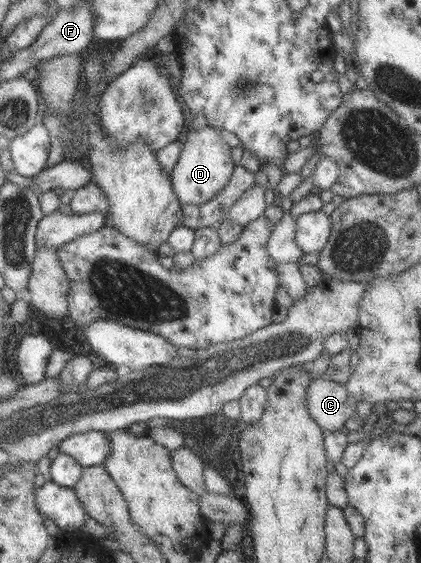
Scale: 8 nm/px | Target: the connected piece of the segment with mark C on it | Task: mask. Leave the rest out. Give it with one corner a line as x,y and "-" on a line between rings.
323,376
313,379
307,387
307,410
309,415
322,427
323,431
345,431
345,421
357,417
357,400
349,394
346,385
339,385
339,382

